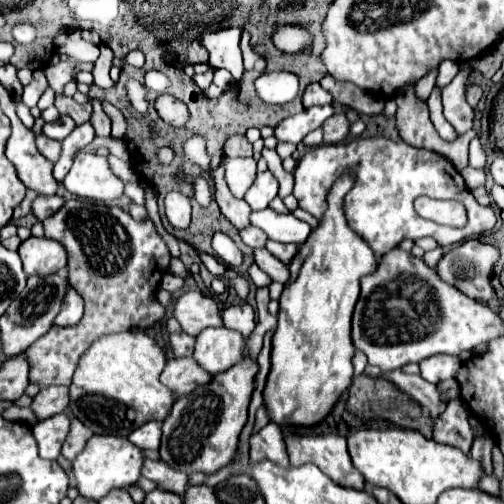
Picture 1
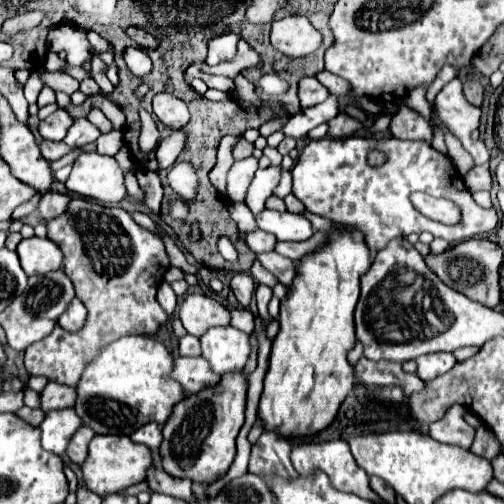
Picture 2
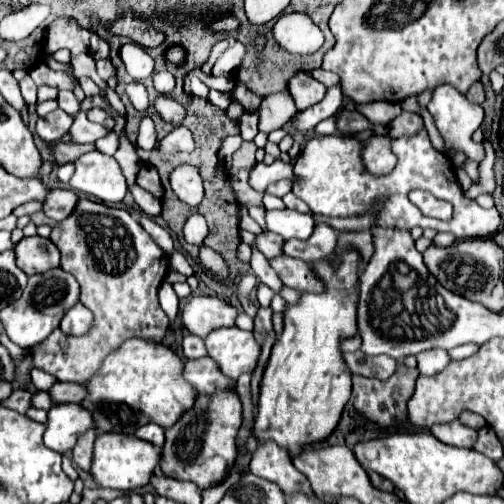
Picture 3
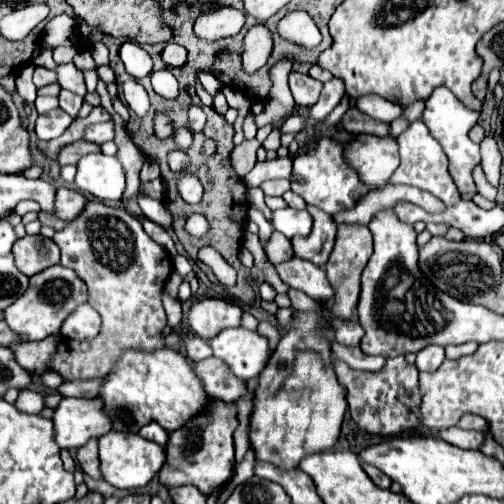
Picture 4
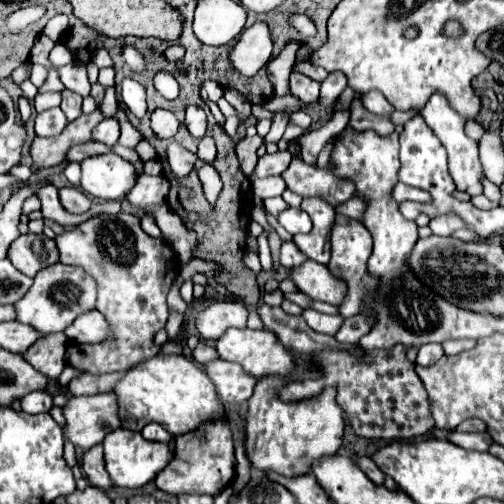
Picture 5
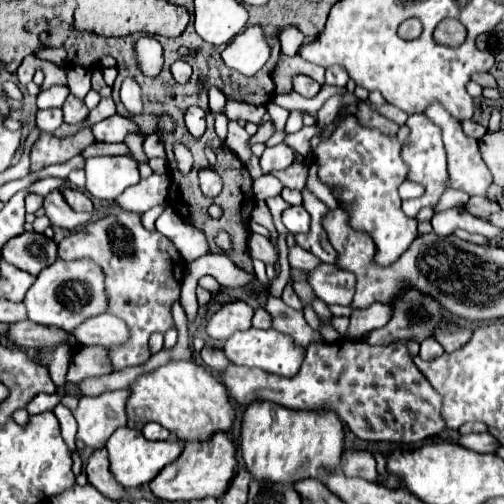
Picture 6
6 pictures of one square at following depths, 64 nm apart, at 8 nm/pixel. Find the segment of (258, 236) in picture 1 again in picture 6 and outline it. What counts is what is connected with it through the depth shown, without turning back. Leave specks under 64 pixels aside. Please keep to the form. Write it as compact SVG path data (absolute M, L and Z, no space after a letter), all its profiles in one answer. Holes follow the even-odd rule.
M292 246L288 248L288 262L290 262L290 268L300 268L304 272L312 270L314 266L320 264L320 260L316 256L312 256L310 252L306 252L304 248L300 246Z

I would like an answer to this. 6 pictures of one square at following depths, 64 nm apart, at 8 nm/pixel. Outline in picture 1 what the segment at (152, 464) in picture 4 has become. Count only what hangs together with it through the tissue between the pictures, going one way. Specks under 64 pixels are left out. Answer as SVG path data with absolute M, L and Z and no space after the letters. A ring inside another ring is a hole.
M92 436L84 450L74 458L72 462L72 474L76 482L76 490L82 498L88 500L100 500L106 496L112 488L128 488L130 484L138 482L140 468L142 468L144 454L140 448L136 448L126 438L118 436Z

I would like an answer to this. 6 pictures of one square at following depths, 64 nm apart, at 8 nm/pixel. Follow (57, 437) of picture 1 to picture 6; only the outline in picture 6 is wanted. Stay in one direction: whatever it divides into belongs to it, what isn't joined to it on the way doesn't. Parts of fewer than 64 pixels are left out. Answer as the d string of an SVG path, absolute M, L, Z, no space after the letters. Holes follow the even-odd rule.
M126 390L104 392L94 398L82 396L78 400L76 410L72 412L78 424L76 440L82 440L88 448L104 446L108 436L116 428L126 426L126 414L124 414L126 398L128 398Z

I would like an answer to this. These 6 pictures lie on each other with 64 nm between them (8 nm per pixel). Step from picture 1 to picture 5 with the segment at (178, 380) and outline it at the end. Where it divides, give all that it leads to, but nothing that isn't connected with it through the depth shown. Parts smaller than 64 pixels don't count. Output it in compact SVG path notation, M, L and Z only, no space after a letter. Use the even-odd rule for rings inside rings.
M218 358L218 360L204 364L204 372L212 380L212 384L224 404L236 406L236 404L246 402L252 396L256 378L244 374L238 364Z

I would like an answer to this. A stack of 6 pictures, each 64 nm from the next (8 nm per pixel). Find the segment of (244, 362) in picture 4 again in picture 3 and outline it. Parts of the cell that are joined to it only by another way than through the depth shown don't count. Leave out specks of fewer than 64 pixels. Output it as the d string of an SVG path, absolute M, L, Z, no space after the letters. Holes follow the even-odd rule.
M236 326L216 328L204 338L208 356L216 360L220 372L228 378L238 378L240 374L254 370L260 346L256 344L252 332L244 332Z

